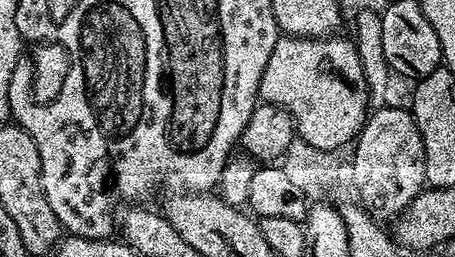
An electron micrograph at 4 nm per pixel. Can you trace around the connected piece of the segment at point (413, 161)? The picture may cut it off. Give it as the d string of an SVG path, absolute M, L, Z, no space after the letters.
M385 106L375 109L365 120L360 135L354 141L356 153L352 156L352 184L356 187L359 203L363 205L369 216L377 222L392 222L399 216L418 193L425 191L424 179L424 147L422 134L418 134L418 126L414 122L411 111L407 107L391 108Z

